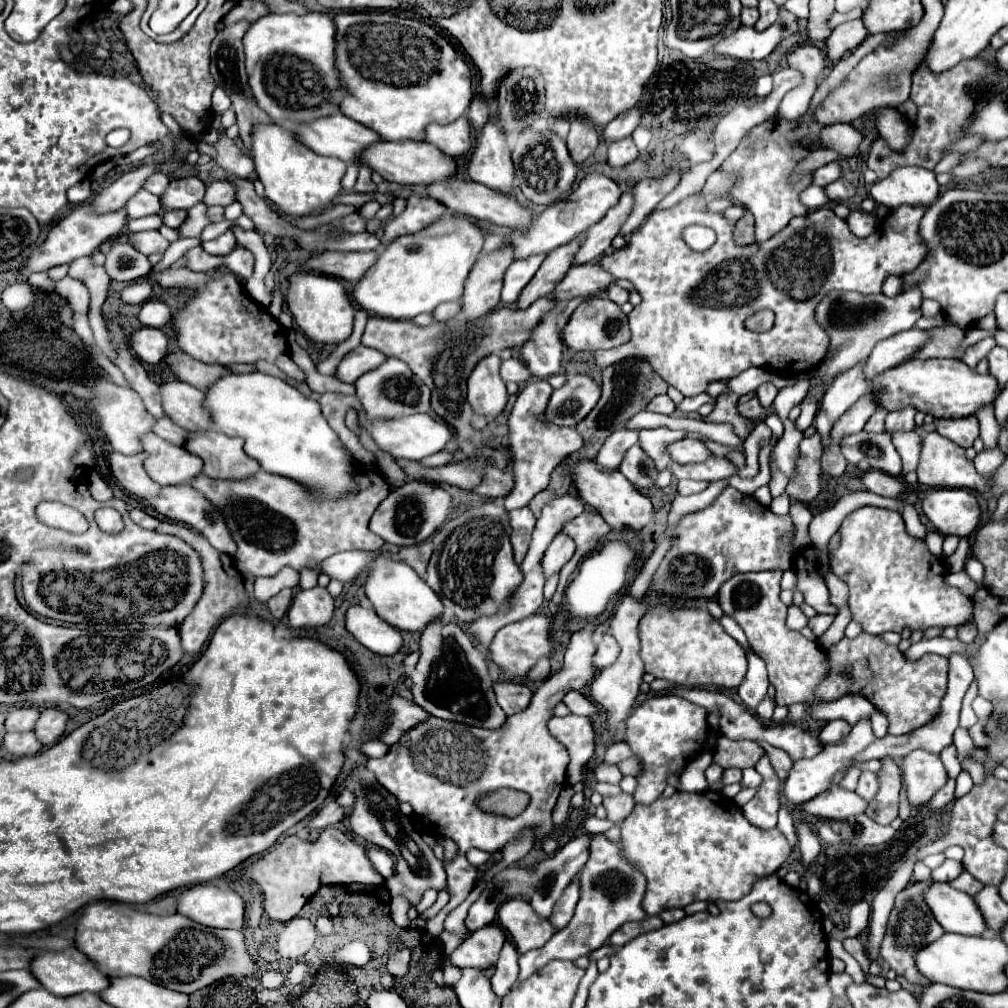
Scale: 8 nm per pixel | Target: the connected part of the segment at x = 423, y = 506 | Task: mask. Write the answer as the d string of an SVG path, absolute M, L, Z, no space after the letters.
M408 481L402 487L392 489L390 495L378 505L376 513L370 519L370 531L382 537L386 543L406 547L426 541L448 517L450 495L444 489L426 481Z

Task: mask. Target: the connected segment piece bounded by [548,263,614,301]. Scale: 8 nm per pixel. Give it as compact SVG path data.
M594 263L574 265L548 297L554 301L568 301L570 297L578 297L582 293L598 293L598 289L608 287L612 281L610 273Z

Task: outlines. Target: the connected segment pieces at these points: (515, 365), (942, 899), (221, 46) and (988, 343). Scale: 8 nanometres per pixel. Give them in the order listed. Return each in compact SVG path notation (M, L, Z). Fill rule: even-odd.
M508 359L508 361L502 361L500 365L500 377L504 381L514 381L514 383L526 383L532 375L530 371L526 371L526 365L522 365L520 359Z
M932 883L930 889L926 889L926 903L930 905L934 917L938 919L938 923L948 931L948 933L960 933L960 935L984 935L986 933L986 923L984 917L974 901L972 895L958 891L954 887L950 887L948 883Z
M238 21L234 25L226 25L222 31L218 31L218 35L214 37L214 41L210 45L212 77L214 77L216 85L222 85L224 91L228 93L228 97L232 99L232 109L238 117L240 137L242 137L246 149L250 149L250 131L252 131L252 127L258 125L258 123L272 123L270 117L266 113L262 113L262 109L258 109L258 105L254 105L252 91L250 91L250 85L248 85L248 77L246 77L246 69L244 69L244 47L242 47L242 37L244 37L248 27L250 27L248 21Z
M992 337L982 339L982 341L978 341L978 343L974 343L974 345L970 345L970 347L966 349L962 361L966 361L966 365L970 365L970 367L974 369L974 367L978 365L978 361L984 359L992 347L996 347L996 341L994 341Z

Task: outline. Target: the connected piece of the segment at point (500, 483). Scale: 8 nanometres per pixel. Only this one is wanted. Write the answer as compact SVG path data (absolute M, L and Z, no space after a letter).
M490 467L490 473L486 473L486 481L474 489L476 493L486 493L490 497L506 497L510 489L514 487L514 477L510 473L502 473L496 467Z

